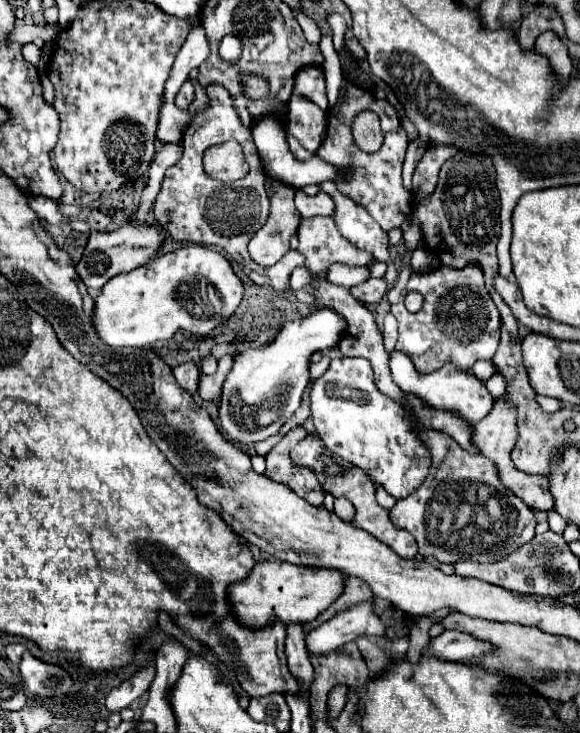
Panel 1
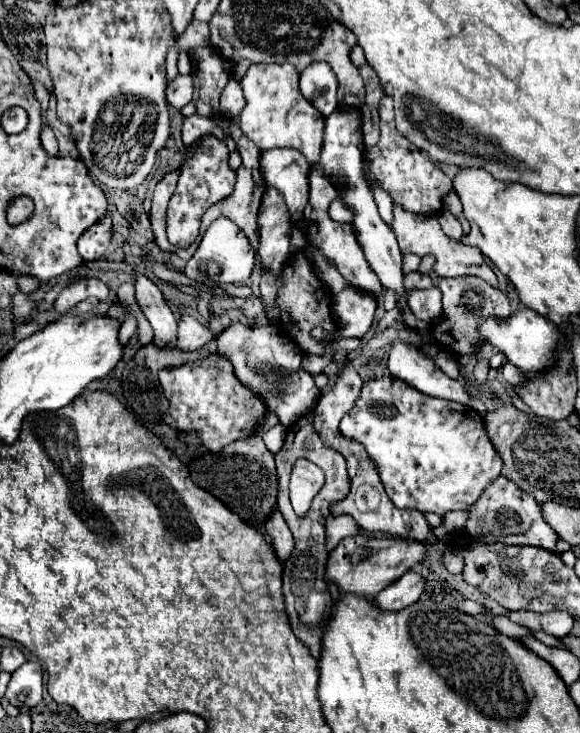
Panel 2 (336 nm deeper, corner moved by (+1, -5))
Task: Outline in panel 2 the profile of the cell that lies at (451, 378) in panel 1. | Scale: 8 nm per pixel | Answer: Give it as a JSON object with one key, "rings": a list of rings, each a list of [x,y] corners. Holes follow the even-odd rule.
{"rings":[[[406,341],[392,343],[388,369],[394,377],[406,381],[424,395],[456,401],[462,405],[470,403],[470,397],[460,381],[452,381],[426,353],[408,345]]]}

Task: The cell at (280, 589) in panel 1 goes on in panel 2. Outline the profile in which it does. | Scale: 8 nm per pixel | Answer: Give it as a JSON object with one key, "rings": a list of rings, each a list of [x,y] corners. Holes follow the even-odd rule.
{"rings":[[[358,533],[346,537],[338,543],[338,547],[330,553],[326,577],[338,585],[344,593],[364,595],[374,599],[382,589],[400,579],[408,569],[420,563],[426,555],[426,545],[416,539],[402,537],[374,537],[368,533]]]}

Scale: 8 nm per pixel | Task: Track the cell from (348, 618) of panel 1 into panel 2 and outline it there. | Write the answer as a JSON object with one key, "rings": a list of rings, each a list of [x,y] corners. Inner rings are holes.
{"rings":[[[408,571],[394,585],[386,587],[386,591],[380,591],[374,597],[374,603],[382,611],[402,611],[408,605],[416,603],[426,587],[428,587],[428,579],[424,575]]]}

